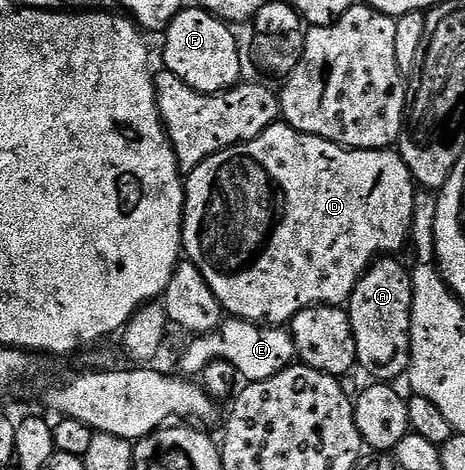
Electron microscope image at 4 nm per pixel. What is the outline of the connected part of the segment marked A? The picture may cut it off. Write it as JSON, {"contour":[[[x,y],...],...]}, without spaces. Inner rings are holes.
{"contour":[[[391,256],[376,259],[357,281],[347,303],[348,318],[356,340],[358,365],[379,382],[395,382],[408,371],[410,364],[413,279],[410,269],[397,260]]]}

